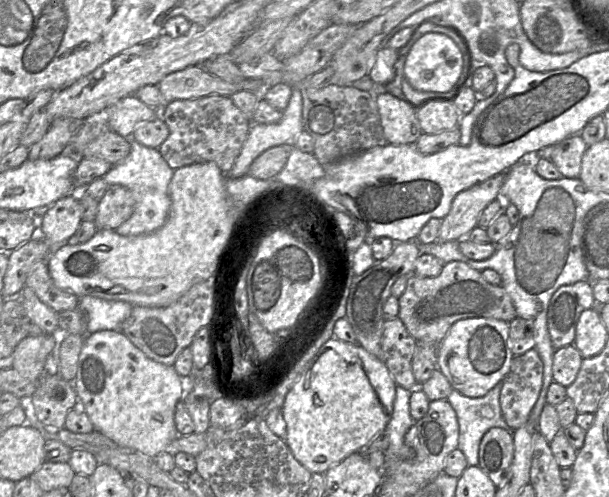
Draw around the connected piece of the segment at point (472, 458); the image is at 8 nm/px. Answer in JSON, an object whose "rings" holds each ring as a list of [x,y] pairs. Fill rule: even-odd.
{"rings":[[[498,383],[485,396],[470,398],[453,389],[447,398],[456,412],[459,425],[457,449],[466,457],[468,466],[479,465],[479,446],[489,429],[499,427],[513,436],[514,430],[502,416],[501,390],[502,383]]]}

